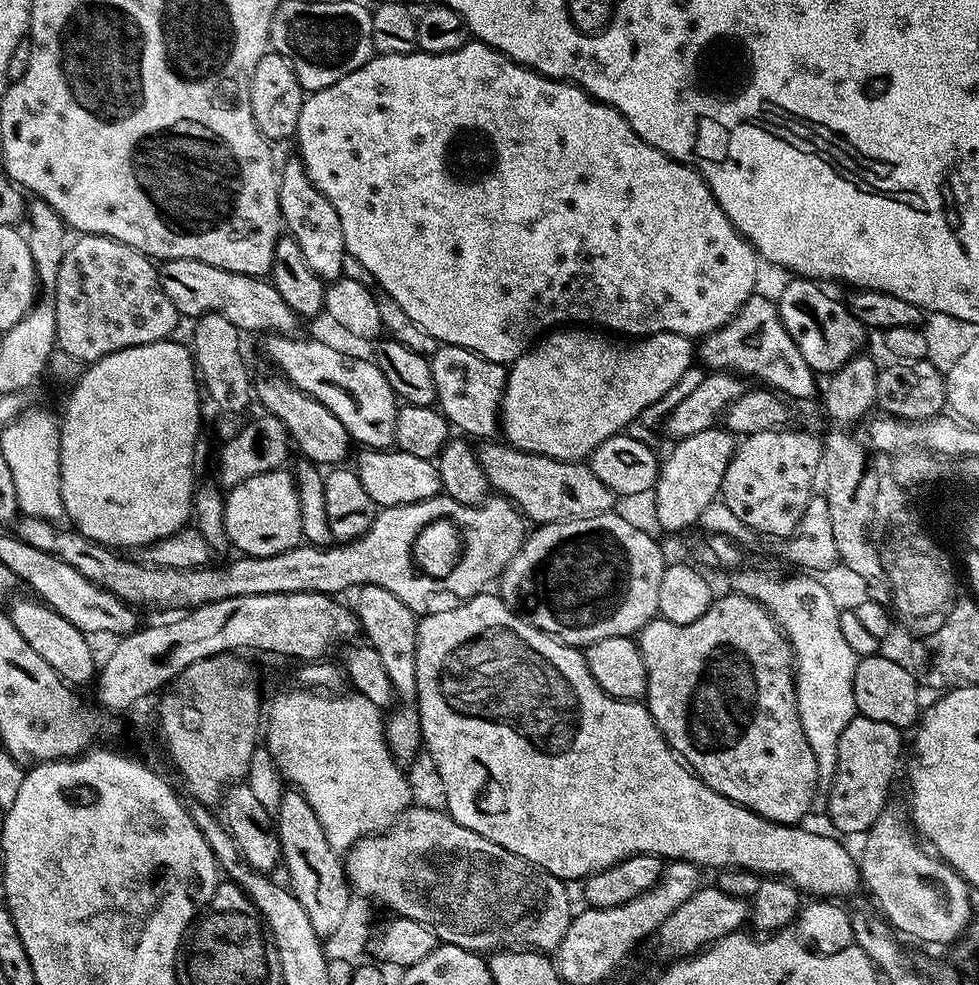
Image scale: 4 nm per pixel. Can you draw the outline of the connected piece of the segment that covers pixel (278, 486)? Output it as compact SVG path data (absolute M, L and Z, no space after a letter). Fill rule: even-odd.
M277 470L246 478L225 495L224 509L224 529L231 547L237 553L245 556L273 556L301 543L302 514L298 506L296 482L291 471Z

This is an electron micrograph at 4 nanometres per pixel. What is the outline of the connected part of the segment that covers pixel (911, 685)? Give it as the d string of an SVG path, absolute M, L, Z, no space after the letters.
M885 654L862 656L856 661L854 670L854 702L857 713L878 722L890 722L890 726L901 730L911 729L922 715L920 695L922 689L913 676L911 667L891 660Z

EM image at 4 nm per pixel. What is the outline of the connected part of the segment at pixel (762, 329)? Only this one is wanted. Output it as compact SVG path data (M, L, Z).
M754 294L751 296L740 307L738 314L734 314L734 318L730 318L730 322L726 322L726 326L714 330L710 335L703 337L699 341L699 363L708 370L727 370L744 378L753 376L754 379L760 380L756 382L761 385L789 396L815 397L817 395L817 373L812 371L812 368L806 362L806 358L802 358L802 350L798 350L798 342L794 342L794 338L790 338L790 334L786 334L786 326L782 326L782 318L780 317L777 301L775 299L767 300L766 297L760 295Z

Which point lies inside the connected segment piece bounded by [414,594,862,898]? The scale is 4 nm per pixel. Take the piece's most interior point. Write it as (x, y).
(531, 752)

